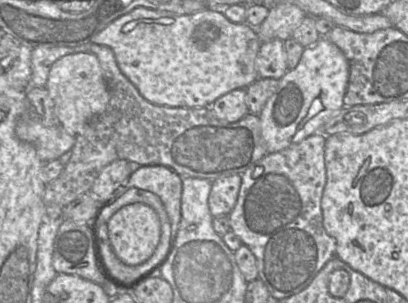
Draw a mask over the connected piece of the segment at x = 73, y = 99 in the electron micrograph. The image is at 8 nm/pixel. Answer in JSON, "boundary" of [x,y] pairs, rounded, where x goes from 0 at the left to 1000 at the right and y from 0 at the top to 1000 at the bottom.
{"boundary":[[[181,175],[137,198],[123,224],[110,290],[132,333],[145,406],[176,446],[250,376],[267,337],[267,297],[240,191],[228,175]]]}

